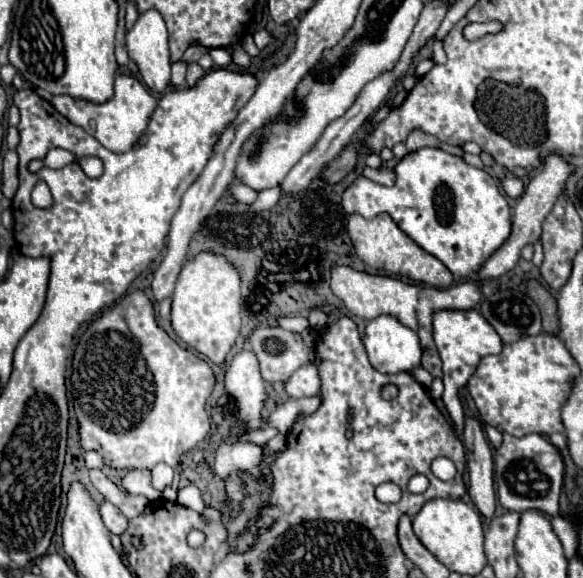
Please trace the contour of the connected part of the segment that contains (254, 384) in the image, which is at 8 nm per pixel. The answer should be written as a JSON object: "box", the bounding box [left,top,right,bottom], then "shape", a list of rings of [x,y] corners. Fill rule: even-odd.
{"box":[224,350,266,428],"shape":[[[248,350],[238,352],[228,366],[224,384],[236,402],[236,414],[240,420],[248,422],[250,428],[258,428],[262,424],[260,410],[264,406],[266,392],[256,356]]]}

